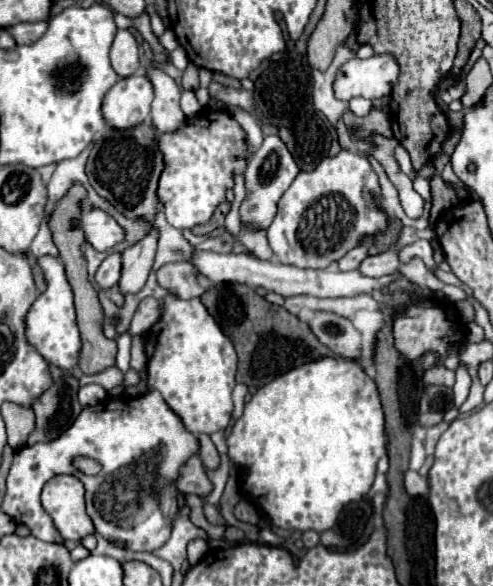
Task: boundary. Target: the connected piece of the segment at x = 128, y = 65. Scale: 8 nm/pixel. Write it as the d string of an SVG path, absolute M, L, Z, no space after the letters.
M119 30L113 46L111 46L111 64L113 70L125 78L131 76L135 72L139 72L141 64L139 64L139 46L133 38L133 34L129 30Z

